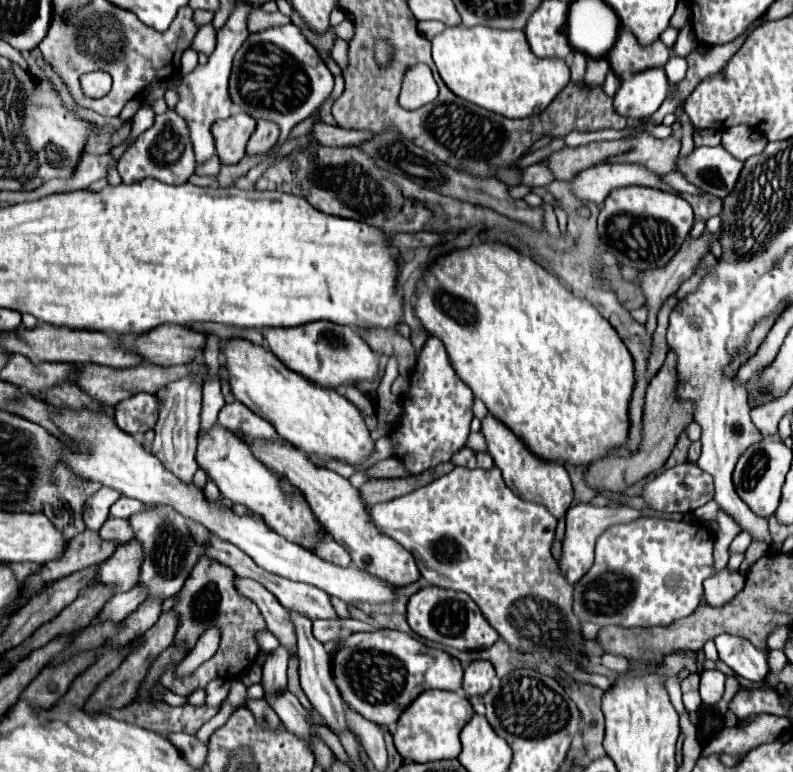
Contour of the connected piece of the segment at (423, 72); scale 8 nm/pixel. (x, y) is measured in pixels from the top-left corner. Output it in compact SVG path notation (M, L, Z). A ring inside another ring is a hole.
M424 64L410 66L402 80L400 92L400 106L416 108L434 102L438 96L438 84L432 76L432 70Z

